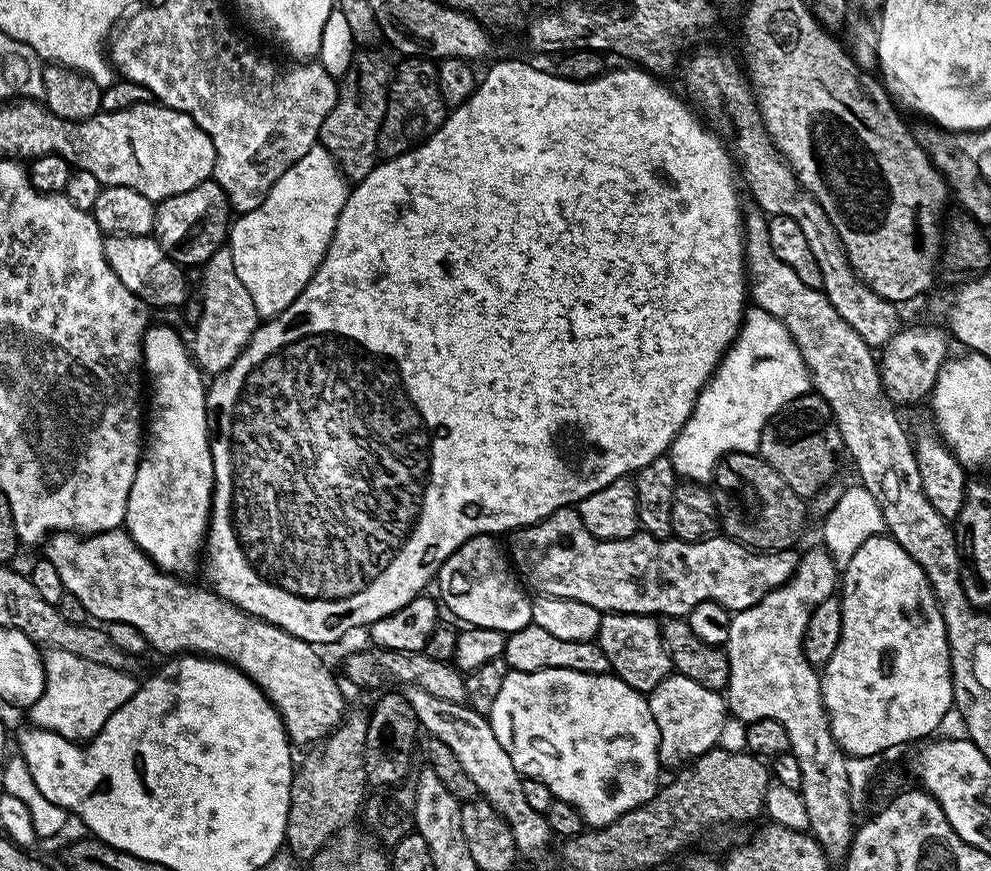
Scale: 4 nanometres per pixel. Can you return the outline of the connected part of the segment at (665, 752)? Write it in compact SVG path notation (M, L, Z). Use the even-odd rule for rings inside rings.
M673 674L658 682L654 691L647 693L647 698L650 714L654 714L660 735L661 765L678 764L682 760L691 762L721 743L724 719L730 716L725 697L721 693L706 690L706 686L690 682L690 678Z

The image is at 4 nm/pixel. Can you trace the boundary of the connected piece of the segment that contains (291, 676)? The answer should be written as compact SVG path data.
M115 528L109 532L84 535L54 532L43 548L43 555L50 562L54 562L59 576L62 577L64 591L74 594L82 602L93 621L103 622L105 625L134 626L134 630L142 634L153 653L156 651L168 652L164 654L207 656L213 660L223 660L226 664L234 664L240 671L245 672L267 694L268 700L278 710L288 732L288 739L293 745L311 746L340 725L346 711L344 696L331 672L320 661L320 656L316 653L319 651L313 645L307 644L302 638L294 638L294 634L262 618L243 612L238 606L219 596L211 587L195 588L192 584L183 584L179 575L159 568L134 543L127 531Z

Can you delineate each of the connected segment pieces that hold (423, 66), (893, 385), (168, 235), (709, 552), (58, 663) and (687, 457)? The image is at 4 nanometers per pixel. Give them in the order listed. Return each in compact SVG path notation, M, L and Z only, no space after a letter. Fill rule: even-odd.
M404 58L399 62L388 86L386 114L376 139L376 151L384 158L401 156L424 143L444 125L446 115L442 94L436 85L436 64L428 58Z
M920 324L916 332L900 330L884 345L878 356L878 367L882 391L889 401L897 405L912 404L923 396L924 399L931 397L932 387L936 385L938 374L945 360L950 356L949 333L943 327L940 328L935 328L932 324Z
M214 178L206 182L198 182L194 190L186 190L186 194L174 194L156 204L156 217L152 227L154 239L160 243L164 253L174 263L181 266L204 266L208 259L229 239L230 221L233 216L232 205L229 204L222 186L218 186Z
M572 506L554 510L554 514L536 524L515 529L507 540L506 552L513 569L529 589L537 588L535 591L539 595L586 602L586 606L594 606L602 614L625 612L653 618L684 618L694 606L707 600L722 606L729 614L746 610L787 582L801 558L795 547L781 552L757 552L723 534L713 534L694 542L675 538L659 540L647 534L621 540L596 540L594 534L582 526L580 513Z
M50 648L43 653L43 657L44 693L38 702L32 704L31 723L67 740L91 740L99 734L102 726L106 726L110 714L130 702L137 690L138 680L128 676L132 674L127 671L78 658L78 654L70 654L70 650Z
M755 306L744 313L744 321L740 324L740 333L728 347L720 364L712 371L708 384L700 391L690 418L682 426L682 430L674 438L670 455L677 477L688 482L708 482L715 477L716 465L732 452L755 453L760 447L760 435L766 422L778 410L782 410L791 400L805 395L810 388L808 367L804 365L798 346L790 338L786 326L778 322L766 310Z

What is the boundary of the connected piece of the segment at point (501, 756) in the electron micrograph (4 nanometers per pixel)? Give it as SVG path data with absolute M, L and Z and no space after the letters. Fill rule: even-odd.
M408 688L406 695L416 715L417 725L423 731L425 728L431 739L446 742L446 746L450 746L450 751L457 756L458 762L462 762L466 774L470 774L477 793L483 800L490 802L490 806L494 806L494 810L498 810L502 818L506 818L514 834L517 853L540 852L548 843L553 843L554 837L548 829L543 812L533 810L526 798L522 798L520 771L516 769L514 762L510 762L510 754L502 750L502 742L494 738L489 717L478 714L467 703L442 702L442 698L426 694L426 690Z

